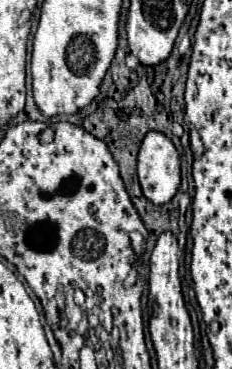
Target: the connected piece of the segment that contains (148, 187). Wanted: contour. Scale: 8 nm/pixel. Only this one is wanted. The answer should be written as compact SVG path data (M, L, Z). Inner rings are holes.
M149 131L141 143L137 173L143 195L155 203L165 205L179 189L179 153L169 137Z

